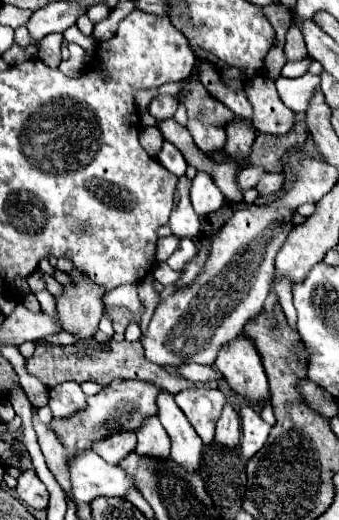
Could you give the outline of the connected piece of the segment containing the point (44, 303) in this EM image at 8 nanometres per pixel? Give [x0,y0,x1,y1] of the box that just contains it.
[33,290,55,312]

